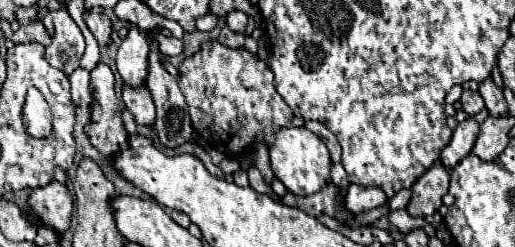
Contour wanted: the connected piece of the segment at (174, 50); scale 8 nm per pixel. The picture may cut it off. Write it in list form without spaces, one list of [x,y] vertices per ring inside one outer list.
[[[161,32],[155,34],[155,38],[159,42],[159,49],[163,55],[179,56],[179,54],[183,54],[183,42],[179,42],[177,38],[166,37]]]

